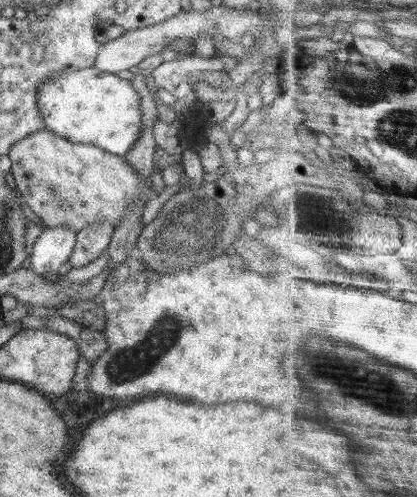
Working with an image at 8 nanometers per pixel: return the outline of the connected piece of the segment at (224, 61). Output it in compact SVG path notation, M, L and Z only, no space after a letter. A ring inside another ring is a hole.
M224 51L210 58L194 54L184 55L174 61L163 62L151 70L151 75L154 77L155 85L169 91L176 98L176 106L184 109L198 101L195 92L192 91L188 83L188 74L199 74L203 71L230 72L238 62L238 58L230 56Z

